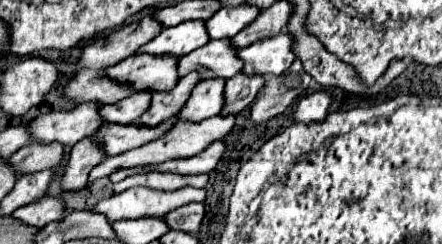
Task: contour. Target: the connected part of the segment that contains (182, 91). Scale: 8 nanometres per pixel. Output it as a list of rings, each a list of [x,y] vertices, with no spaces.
[[[192,71],[190,75],[186,75],[186,77],[182,77],[178,81],[178,85],[174,87],[174,91],[156,91],[156,93],[152,93],[152,105],[150,105],[150,109],[136,123],[138,125],[156,127],[164,119],[172,117],[174,113],[178,113],[186,105],[186,101],[192,95],[192,89],[198,83],[200,83],[200,73]]]

